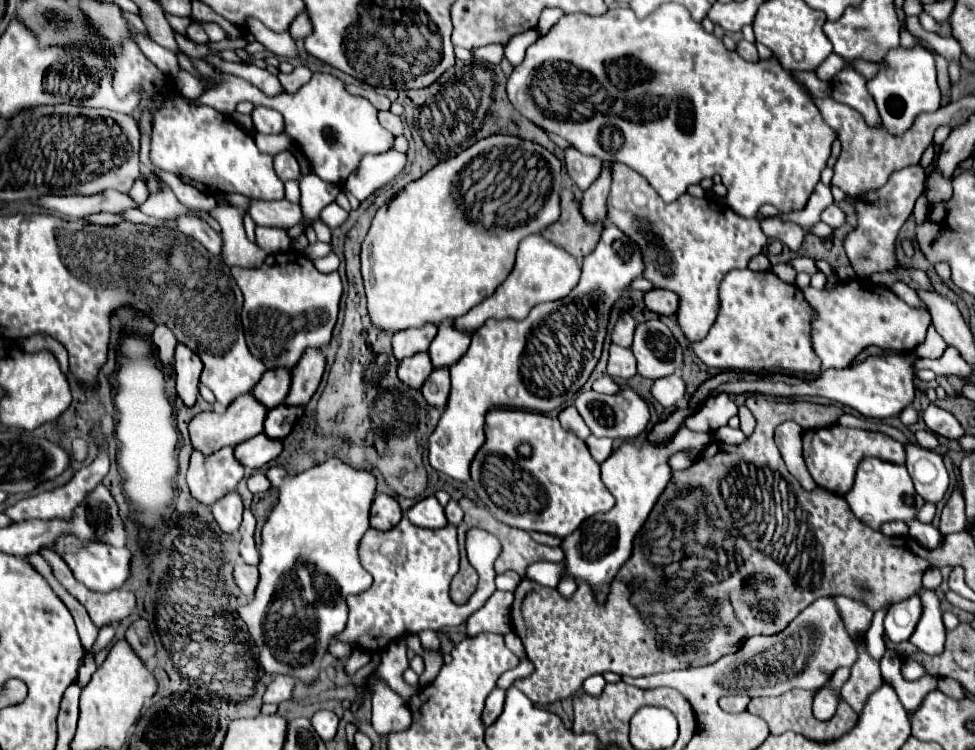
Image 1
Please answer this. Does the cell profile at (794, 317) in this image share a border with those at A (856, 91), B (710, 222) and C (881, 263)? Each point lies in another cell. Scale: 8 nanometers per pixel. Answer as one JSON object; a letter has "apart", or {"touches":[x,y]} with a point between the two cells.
{"A":"apart","B":{"touches":[718,302]},"C":"apart"}

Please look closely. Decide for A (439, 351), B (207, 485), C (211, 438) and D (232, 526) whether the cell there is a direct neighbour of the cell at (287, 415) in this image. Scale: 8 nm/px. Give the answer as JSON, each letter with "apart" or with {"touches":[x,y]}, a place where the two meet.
{"A":"apart","B":"apart","C":{"touches":[264,420]},"D":"apart"}

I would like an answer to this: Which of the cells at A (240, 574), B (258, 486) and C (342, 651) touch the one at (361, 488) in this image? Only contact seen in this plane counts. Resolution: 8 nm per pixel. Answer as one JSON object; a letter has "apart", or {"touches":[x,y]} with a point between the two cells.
{"A":{"touches":[257,582]},"B":{"touches":[268,479]},"C":{"touches":[330,646]}}

